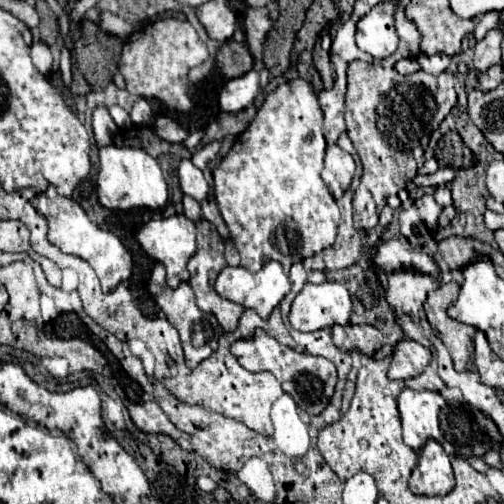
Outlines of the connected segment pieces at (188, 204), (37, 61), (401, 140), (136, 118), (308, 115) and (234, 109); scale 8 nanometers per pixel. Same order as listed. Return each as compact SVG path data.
M184 197L184 215L190 219L190 221L200 221L202 219L202 209L200 209L200 203L196 201L196 199L192 199L192 197Z
M34 41L32 43L32 61L40 73L48 73L52 67L52 53L50 47L44 41Z
M366 61L350 63L344 119L348 137L354 143L364 167L352 203L356 229L372 229L378 223L382 207L386 205L386 197L396 195L416 175L416 155L428 147L432 131L456 105L459 83L456 74L450 71L430 75L420 69L412 75L400 75L396 69L384 69Z
M138 99L130 111L130 117L136 125L142 125L142 127L150 127L152 121L154 121L154 113L152 113L152 107L146 99Z
M294 79L270 93L250 127L236 139L230 153L214 169L214 195L218 209L230 229L230 237L240 253L242 267L258 273L268 261L282 263L288 271L294 263L330 247L336 239L340 211L326 189L320 171L324 165L326 139L322 109L314 87L306 79Z
M250 69L248 73L244 73L242 77L230 79L218 97L220 109L226 113L238 113L242 109L246 109L254 97L260 93L258 89L258 71Z

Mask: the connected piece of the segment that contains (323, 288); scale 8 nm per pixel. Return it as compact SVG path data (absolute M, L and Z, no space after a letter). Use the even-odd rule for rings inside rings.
M324 281L320 285L306 283L304 289L296 295L292 309L290 309L290 325L296 331L318 331L318 329L330 329L332 325L346 325L352 315L352 299L344 285Z

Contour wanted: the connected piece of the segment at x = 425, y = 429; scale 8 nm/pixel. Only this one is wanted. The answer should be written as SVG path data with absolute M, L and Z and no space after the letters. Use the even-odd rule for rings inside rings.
M404 389L398 397L398 411L402 421L404 443L414 451L420 451L430 439L438 441L448 455L484 457L496 445L502 445L502 433L496 423L482 411L474 411L466 403L450 403L436 391L412 391Z

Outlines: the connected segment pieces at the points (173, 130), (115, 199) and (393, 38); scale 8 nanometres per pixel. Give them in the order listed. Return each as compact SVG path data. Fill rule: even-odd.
M158 117L154 121L154 129L156 129L158 137L164 139L164 141L168 141L168 143L184 143L188 139L188 131L184 127L180 127L170 117Z
M102 147L100 149L100 173L98 173L98 199L108 209L162 209L168 201L168 185L162 177L160 165L146 151L134 147Z
M396 1L380 3L358 21L356 45L376 59L392 55L398 47L398 35L394 27L396 7L398 7Z

